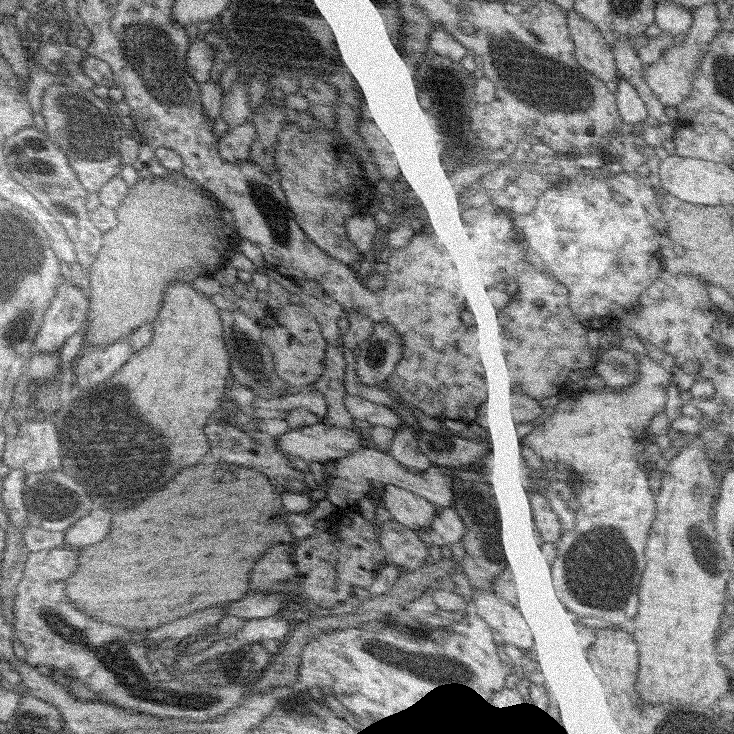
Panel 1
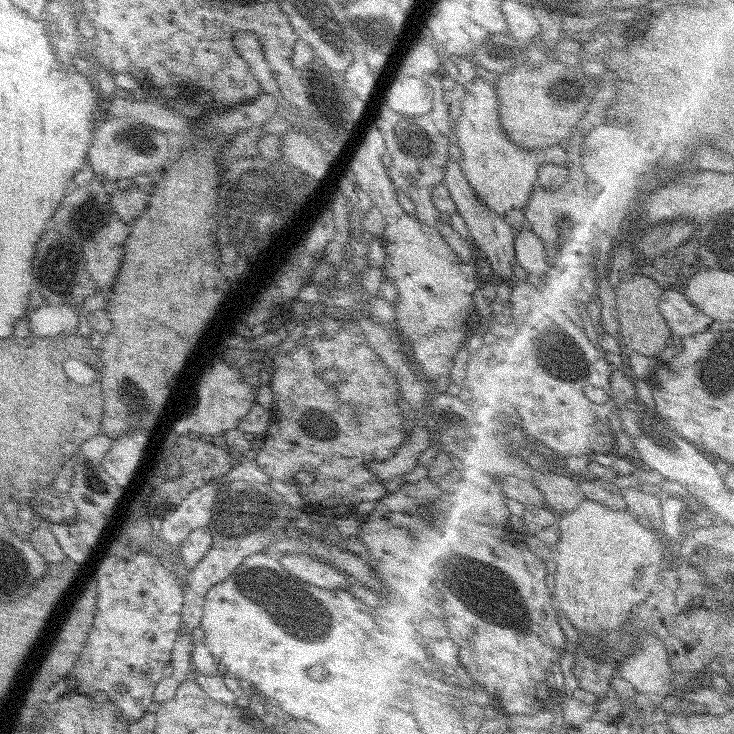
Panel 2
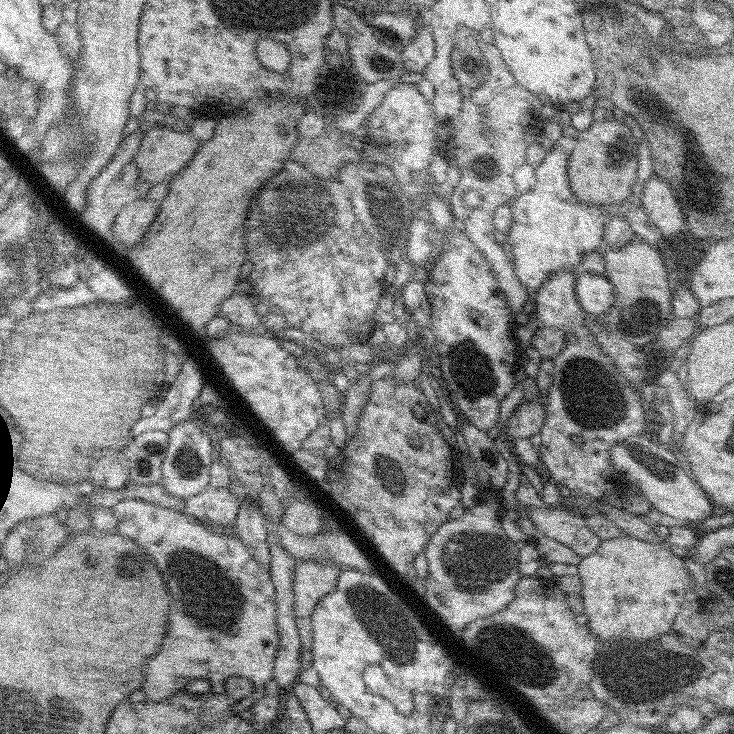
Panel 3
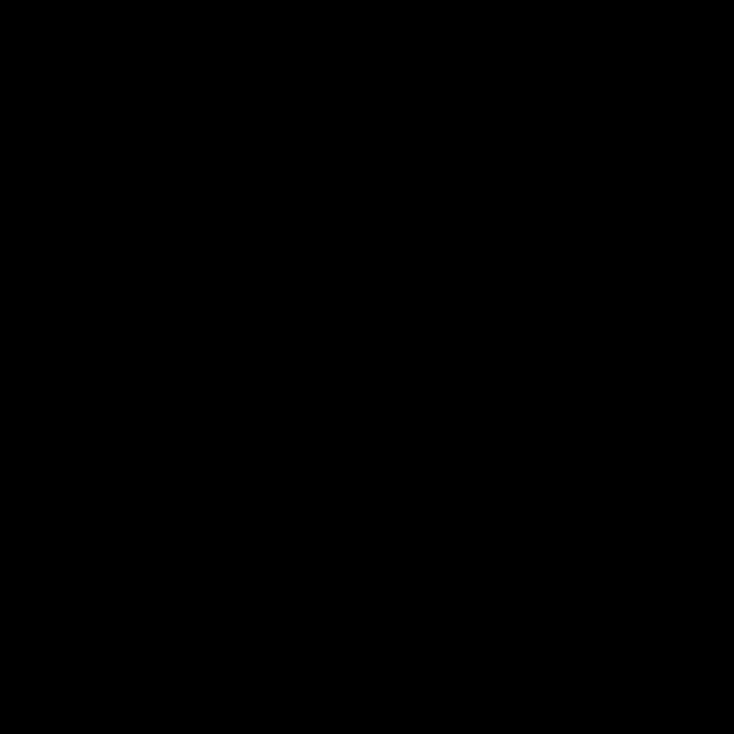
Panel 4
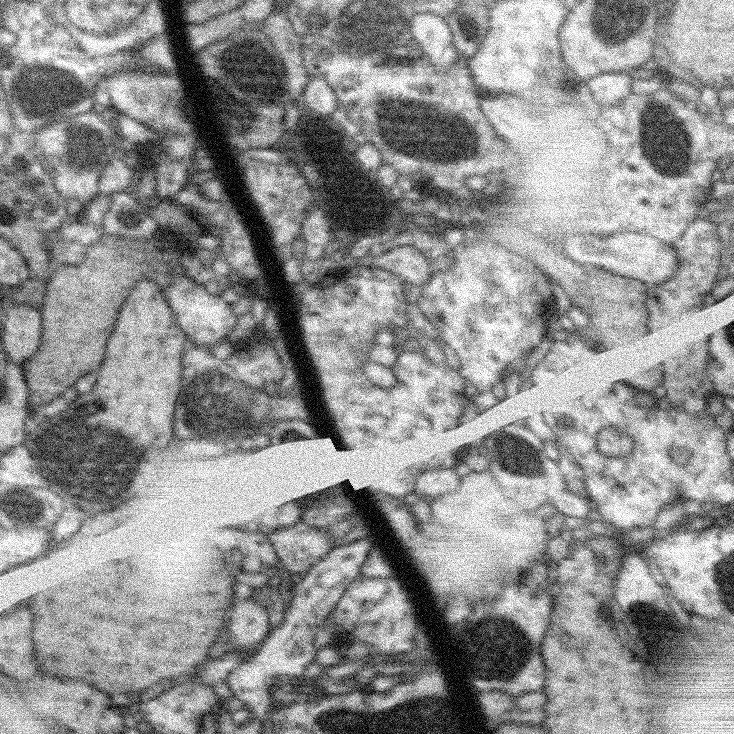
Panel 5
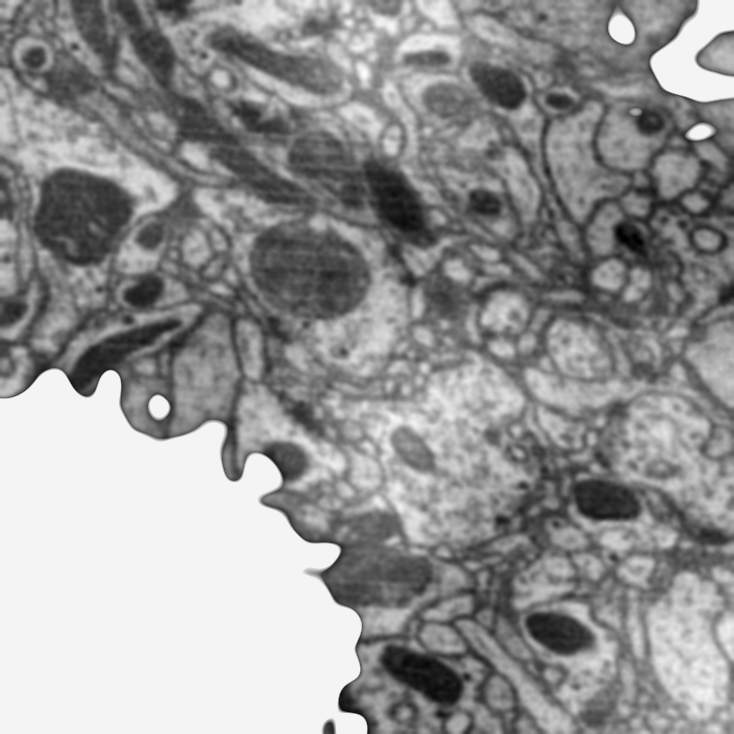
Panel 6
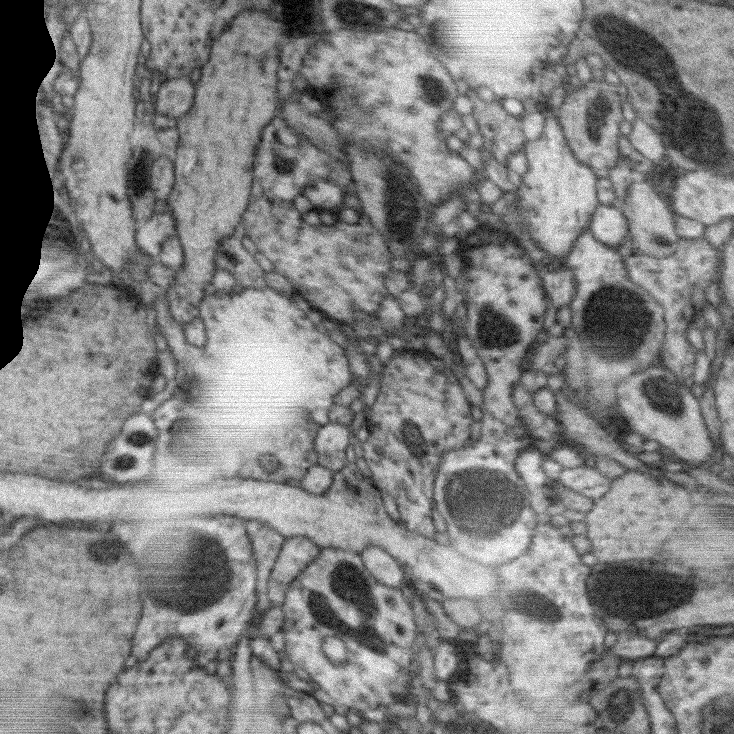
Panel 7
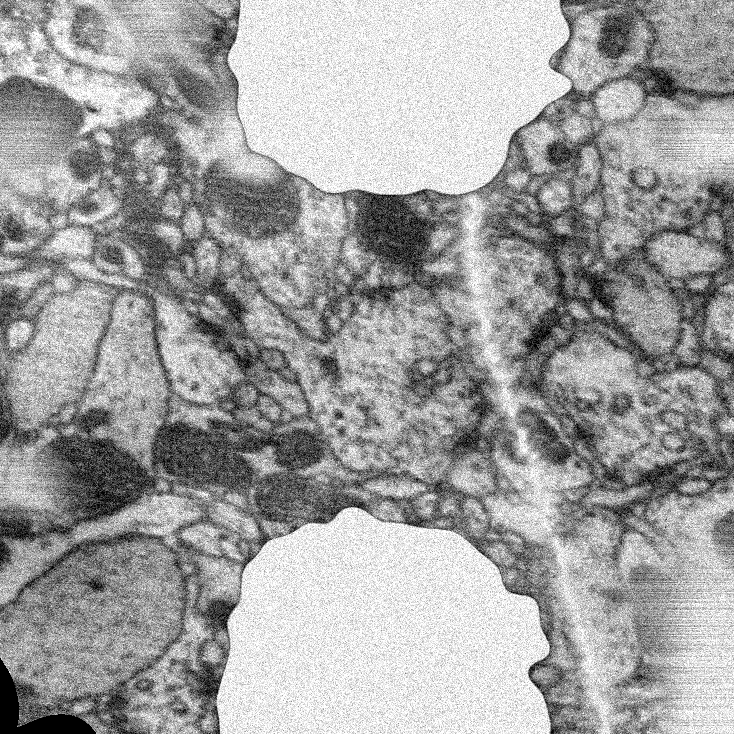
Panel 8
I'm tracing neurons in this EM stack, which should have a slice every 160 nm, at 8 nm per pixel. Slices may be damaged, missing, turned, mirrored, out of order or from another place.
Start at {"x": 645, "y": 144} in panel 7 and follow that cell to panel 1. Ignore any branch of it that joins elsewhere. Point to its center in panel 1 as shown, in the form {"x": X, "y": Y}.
{"x": 676, "y": 19}

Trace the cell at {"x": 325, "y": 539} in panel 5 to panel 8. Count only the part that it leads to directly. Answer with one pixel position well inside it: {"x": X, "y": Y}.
{"x": 221, "y": 513}

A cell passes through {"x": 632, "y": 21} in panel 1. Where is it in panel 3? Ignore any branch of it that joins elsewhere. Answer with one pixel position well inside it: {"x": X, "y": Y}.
{"x": 553, "y": 227}

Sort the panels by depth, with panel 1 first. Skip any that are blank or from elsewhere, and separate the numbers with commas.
1, 5, 8, 6, 2, 3, 7

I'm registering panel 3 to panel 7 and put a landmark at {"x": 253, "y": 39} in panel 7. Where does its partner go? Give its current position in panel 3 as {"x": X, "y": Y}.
{"x": 283, "y": 92}

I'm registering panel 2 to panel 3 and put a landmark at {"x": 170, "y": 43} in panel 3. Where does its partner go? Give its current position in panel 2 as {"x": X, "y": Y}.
{"x": 127, "y": 27}

